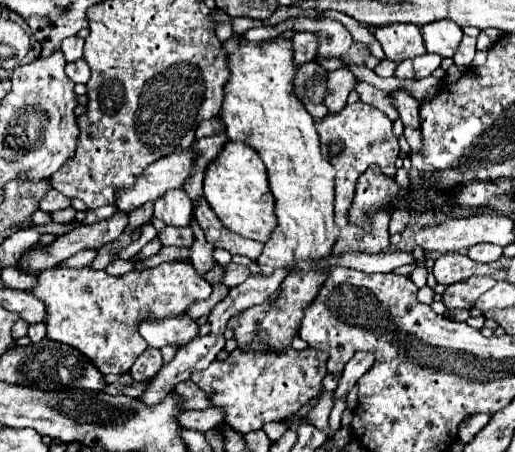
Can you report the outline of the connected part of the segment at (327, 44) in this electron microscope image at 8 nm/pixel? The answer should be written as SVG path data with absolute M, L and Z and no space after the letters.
M288 19L280 27L284 29L294 29L294 31L320 31L320 55L322 57L342 57L350 45L352 45L352 35L348 29L334 19Z

